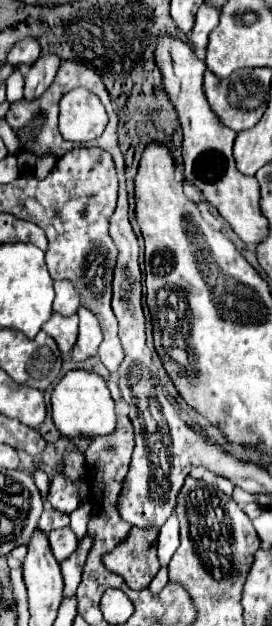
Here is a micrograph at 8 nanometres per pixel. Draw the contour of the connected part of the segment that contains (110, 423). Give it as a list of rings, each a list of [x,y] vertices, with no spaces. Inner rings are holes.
[[[70,370],[66,376],[54,386],[52,390],[52,420],[54,426],[62,436],[76,438],[76,436],[104,436],[114,430],[116,414],[114,414],[114,400],[102,376],[88,372],[88,370]]]

